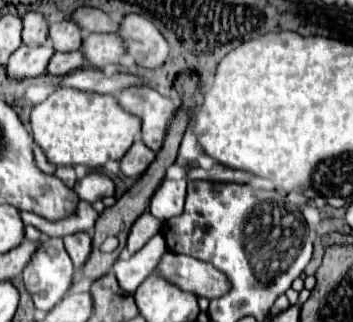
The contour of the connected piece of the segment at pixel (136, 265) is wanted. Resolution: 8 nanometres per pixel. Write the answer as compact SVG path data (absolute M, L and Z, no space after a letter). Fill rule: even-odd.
M158 233L154 235L138 253L128 259L118 259L114 263L114 273L120 287L126 293L134 293L138 285L150 275L150 271L158 265L160 257L166 253L166 241Z

